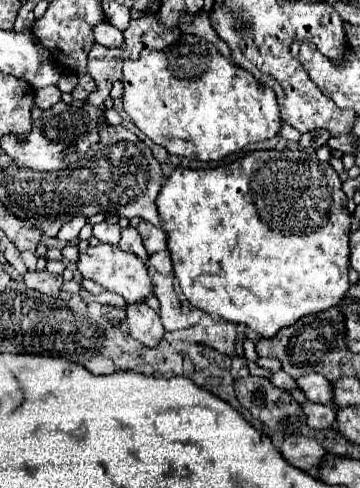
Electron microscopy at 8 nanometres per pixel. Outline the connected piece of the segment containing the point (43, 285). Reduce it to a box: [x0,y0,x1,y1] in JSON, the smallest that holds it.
[24,271,62,297]

